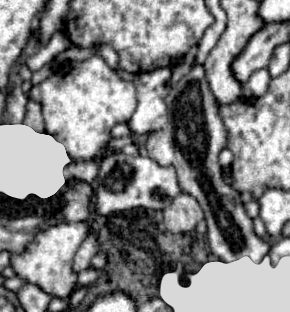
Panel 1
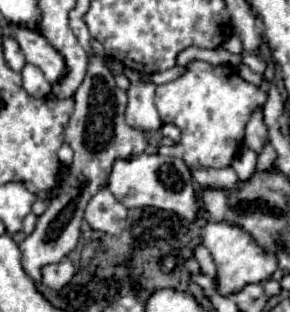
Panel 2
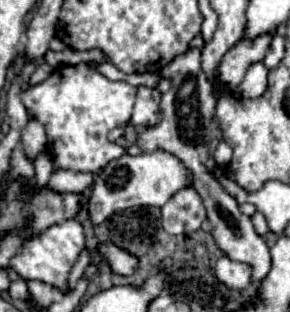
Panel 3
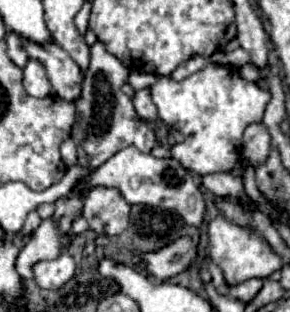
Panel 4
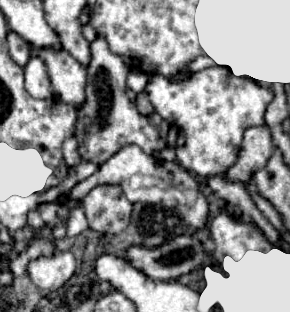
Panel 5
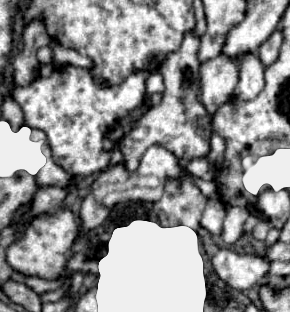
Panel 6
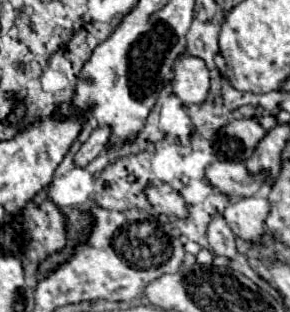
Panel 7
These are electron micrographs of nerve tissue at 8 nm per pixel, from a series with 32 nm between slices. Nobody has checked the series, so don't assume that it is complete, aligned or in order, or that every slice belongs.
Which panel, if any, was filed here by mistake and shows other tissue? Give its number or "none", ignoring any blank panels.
7

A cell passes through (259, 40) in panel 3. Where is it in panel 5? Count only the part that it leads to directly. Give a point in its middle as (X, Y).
(68, 79)

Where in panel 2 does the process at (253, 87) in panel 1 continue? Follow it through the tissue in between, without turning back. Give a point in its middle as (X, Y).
(33, 84)

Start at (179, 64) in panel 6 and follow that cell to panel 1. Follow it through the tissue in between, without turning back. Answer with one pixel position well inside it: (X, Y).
(191, 142)

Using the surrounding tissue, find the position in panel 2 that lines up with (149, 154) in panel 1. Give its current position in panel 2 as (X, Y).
(140, 154)

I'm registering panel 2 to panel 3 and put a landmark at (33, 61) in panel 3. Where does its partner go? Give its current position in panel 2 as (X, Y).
(256, 61)

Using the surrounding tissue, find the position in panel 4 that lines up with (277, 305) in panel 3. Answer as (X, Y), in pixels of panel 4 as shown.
(12, 305)

